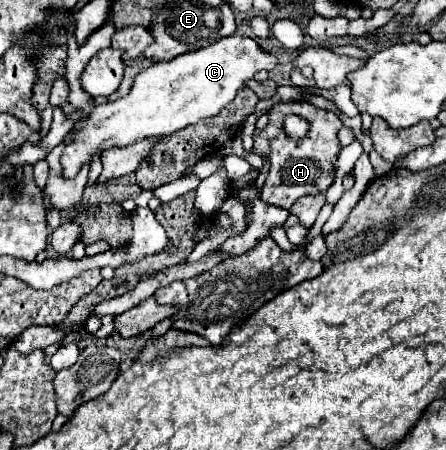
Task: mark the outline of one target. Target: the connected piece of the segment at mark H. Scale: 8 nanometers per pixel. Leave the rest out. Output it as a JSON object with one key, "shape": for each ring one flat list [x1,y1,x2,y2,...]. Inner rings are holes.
{"shape":[[289,102,289,104,277,104,269,112,269,124,263,130,255,130,255,152,267,154,271,168,267,174,267,180,263,184,261,200,279,206,279,208,291,208,293,202,307,194,325,192,329,184,333,182,333,168,339,156,339,140,337,132,341,128,339,116,335,112,317,108,309,102],[287,114,297,114,309,122,309,132,303,140,293,140,283,130,283,118]]}

